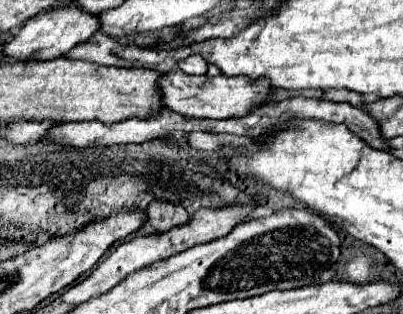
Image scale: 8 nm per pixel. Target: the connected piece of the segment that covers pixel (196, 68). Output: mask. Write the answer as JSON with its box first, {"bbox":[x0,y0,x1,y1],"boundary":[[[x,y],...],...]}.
{"bbox":[177,55,207,75],"boundary":[[[191,55],[183,61],[177,63],[181,71],[189,73],[189,75],[205,75],[207,73],[207,61],[201,55]]]}

